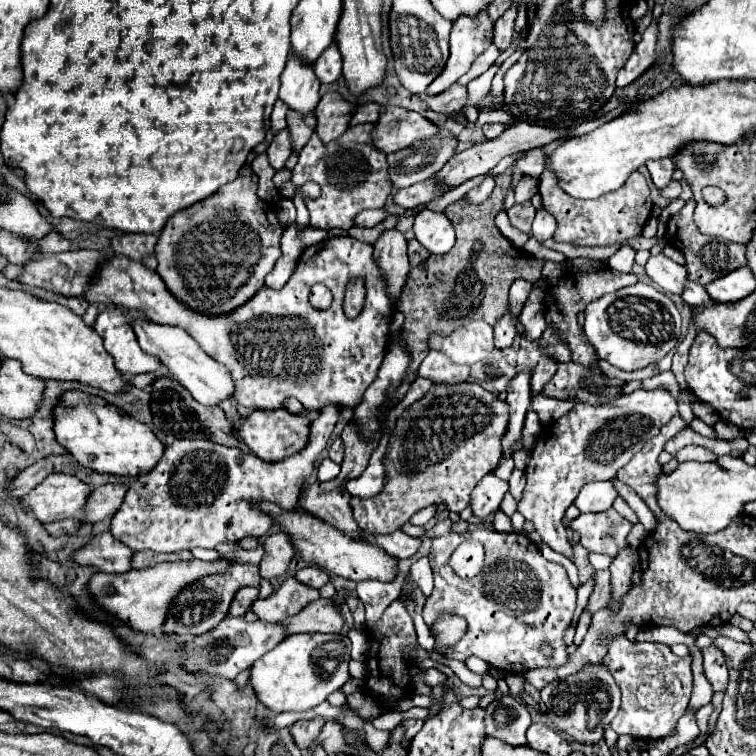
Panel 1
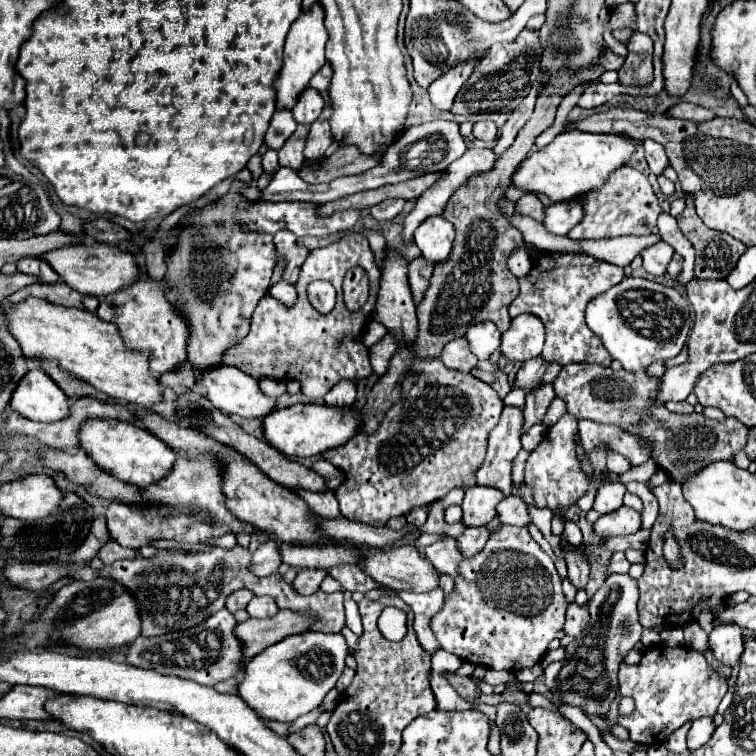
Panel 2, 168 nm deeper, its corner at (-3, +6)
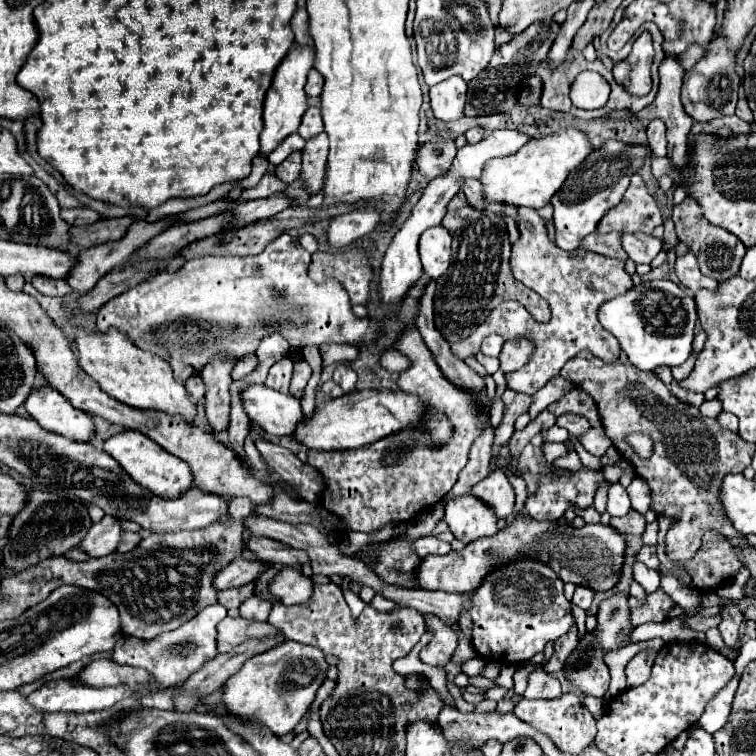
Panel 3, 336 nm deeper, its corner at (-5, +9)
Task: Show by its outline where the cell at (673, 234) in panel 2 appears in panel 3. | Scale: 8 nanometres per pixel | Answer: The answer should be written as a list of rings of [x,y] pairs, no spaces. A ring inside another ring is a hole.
[[[687,252],[685,256],[681,256],[681,258],[677,258],[677,262],[675,262],[675,274],[677,274],[679,282],[681,282],[687,290],[691,290],[691,292],[697,292],[697,290],[701,290],[701,288],[707,288],[707,290],[715,292],[717,286],[719,286],[717,280],[707,278],[707,276],[703,276],[703,274],[699,272],[699,264],[697,264],[695,256],[689,254],[689,252]]]

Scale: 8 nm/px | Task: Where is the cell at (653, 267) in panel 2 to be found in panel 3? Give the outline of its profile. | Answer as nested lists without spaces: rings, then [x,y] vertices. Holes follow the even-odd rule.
[[[621,234],[621,246],[637,264],[651,264],[661,252],[663,242],[651,234]]]

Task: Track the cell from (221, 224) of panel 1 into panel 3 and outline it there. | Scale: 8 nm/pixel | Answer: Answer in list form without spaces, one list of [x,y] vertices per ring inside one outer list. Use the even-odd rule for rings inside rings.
[[[213,358],[201,372],[201,378],[207,386],[205,394],[205,414],[213,434],[225,432],[229,428],[229,386],[231,386],[231,370],[235,362],[225,358]]]

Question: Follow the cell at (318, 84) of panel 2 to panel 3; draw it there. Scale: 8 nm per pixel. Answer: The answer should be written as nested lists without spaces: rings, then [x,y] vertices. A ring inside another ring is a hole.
[[[311,70],[307,76],[307,84],[305,84],[305,94],[307,96],[319,96],[323,90],[323,78],[317,70]]]

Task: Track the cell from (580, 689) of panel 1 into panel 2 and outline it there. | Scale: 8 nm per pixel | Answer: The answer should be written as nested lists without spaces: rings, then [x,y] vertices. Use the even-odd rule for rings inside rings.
[[[611,573],[605,585],[593,595],[589,603],[589,625],[579,637],[567,647],[567,655],[559,663],[545,667],[545,685],[551,699],[559,705],[571,705],[583,709],[587,715],[605,717],[611,703],[619,693],[617,669],[627,651],[639,643],[643,627],[637,621],[637,579],[627,573]]]

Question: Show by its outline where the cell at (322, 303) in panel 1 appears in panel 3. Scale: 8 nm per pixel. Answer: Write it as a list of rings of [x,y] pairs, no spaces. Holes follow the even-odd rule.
[[[289,234],[277,236],[277,238],[275,238],[273,242],[269,242],[269,244],[265,246],[265,250],[263,250],[261,254],[257,254],[257,256],[205,256],[205,258],[193,258],[193,260],[185,262],[177,272],[161,272],[161,274],[153,276],[149,282],[141,282],[141,284],[137,284],[135,288],[127,290],[125,294],[121,294],[121,296],[109,300],[109,302],[97,312],[97,330],[99,330],[99,332],[107,332],[109,328],[121,330],[137,348],[141,348],[141,350],[145,350],[145,352],[153,352],[153,354],[157,354],[159,358],[163,358],[165,362],[169,362],[171,368],[173,368],[173,374],[175,374],[175,378],[177,378],[179,382],[185,382],[185,380],[191,378],[191,376],[199,376],[201,370],[203,370],[203,366],[205,366],[209,360],[213,360],[213,356],[223,356],[223,358],[229,358],[229,360],[241,360],[241,358],[245,358],[245,356],[255,354],[255,350],[257,350],[261,338],[265,336],[265,328],[269,328],[269,326],[279,326],[279,330],[281,330],[281,334],[287,338],[289,346],[301,346],[301,348],[305,348],[305,346],[319,346],[319,344],[323,344],[323,342],[335,342],[335,344],[351,344],[351,346],[359,346],[359,348],[361,348],[361,346],[373,344],[373,342],[377,340],[379,332],[381,332],[381,324],[375,322],[375,320],[369,318],[369,316],[367,316],[367,318],[357,318],[357,316],[353,314],[353,310],[351,310],[349,294],[345,292],[345,288],[343,288],[337,280],[327,278],[323,284],[315,284],[315,282],[309,278],[309,274],[307,274],[309,262],[311,262],[311,254],[299,244],[297,238],[293,238],[293,236],[289,236]]]

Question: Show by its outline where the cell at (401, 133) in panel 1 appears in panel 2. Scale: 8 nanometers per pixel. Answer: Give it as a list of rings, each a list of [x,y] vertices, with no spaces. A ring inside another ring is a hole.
[[[345,145],[345,147],[337,149],[323,163],[319,163],[315,167],[305,167],[303,171],[299,171],[299,175],[307,183],[329,183],[335,177],[357,175],[357,173],[363,173],[363,171],[375,167],[383,157],[385,147],[387,145],[381,145],[373,155],[365,155],[359,151],[357,145]]]

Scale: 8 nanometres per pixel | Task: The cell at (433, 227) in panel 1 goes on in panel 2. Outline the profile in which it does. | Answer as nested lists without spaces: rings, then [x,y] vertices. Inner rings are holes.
[[[429,217],[415,231],[415,243],[421,249],[421,255],[433,263],[445,261],[453,249],[455,227],[445,217]]]

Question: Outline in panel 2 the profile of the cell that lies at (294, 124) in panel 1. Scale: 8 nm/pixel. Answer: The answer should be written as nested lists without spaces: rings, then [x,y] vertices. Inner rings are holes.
[[[297,125],[297,131],[285,141],[285,145],[279,149],[279,165],[299,169],[303,165],[303,145],[307,139],[307,125]]]

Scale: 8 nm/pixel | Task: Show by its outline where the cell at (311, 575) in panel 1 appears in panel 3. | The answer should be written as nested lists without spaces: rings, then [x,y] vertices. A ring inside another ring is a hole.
[[[283,568],[273,576],[269,584],[271,602],[281,602],[285,606],[307,602],[313,594],[313,582],[307,574],[295,568]]]

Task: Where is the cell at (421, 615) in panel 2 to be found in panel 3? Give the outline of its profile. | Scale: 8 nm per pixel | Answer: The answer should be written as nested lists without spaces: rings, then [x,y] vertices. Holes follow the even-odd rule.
[[[425,614],[425,620],[427,620],[427,628],[433,632],[433,640],[421,650],[421,662],[437,666],[437,668],[443,668],[453,656],[457,636],[439,618],[435,618],[431,614]]]

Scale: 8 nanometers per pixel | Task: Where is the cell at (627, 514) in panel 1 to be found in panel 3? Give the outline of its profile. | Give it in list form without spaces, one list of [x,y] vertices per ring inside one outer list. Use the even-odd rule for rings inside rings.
[[[633,478],[633,482],[627,486],[627,492],[631,498],[633,510],[639,514],[645,514],[649,510],[649,504],[651,504],[649,486],[645,486],[645,482],[641,478]]]

